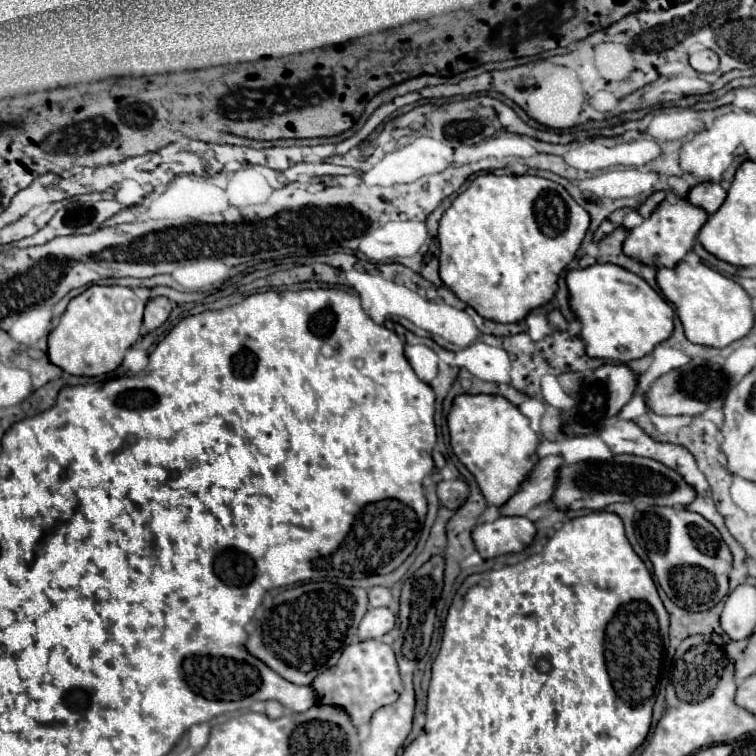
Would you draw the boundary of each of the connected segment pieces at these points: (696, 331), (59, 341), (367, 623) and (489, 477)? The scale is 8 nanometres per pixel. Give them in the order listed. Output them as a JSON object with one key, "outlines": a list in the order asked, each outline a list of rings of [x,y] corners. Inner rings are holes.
{"outlines":[[[[680,261],[674,269],[658,269],[658,285],[666,299],[676,307],[678,317],[684,325],[684,333],[692,343],[708,347],[726,347],[736,339],[742,339],[754,327],[752,299],[744,293],[744,287],[736,281],[720,275],[704,263],[690,265]]],[[[92,285],[82,295],[68,303],[58,325],[48,337],[48,359],[62,371],[78,377],[98,377],[114,371],[130,345],[140,337],[144,303],[138,301],[128,287],[100,287]],[[132,299],[134,309],[128,311],[124,303]]],[[[388,607],[368,609],[364,621],[360,623],[358,635],[360,639],[380,639],[384,633],[394,629],[394,623],[396,623],[396,615]]],[[[460,395],[454,399],[454,405],[448,413],[448,427],[450,427],[450,445],[456,457],[466,465],[466,469],[476,477],[482,495],[488,505],[502,507],[514,493],[518,493],[520,485],[530,477],[538,463],[536,449],[540,445],[540,437],[530,429],[528,417],[520,413],[516,405],[504,401],[500,395]]]]}

